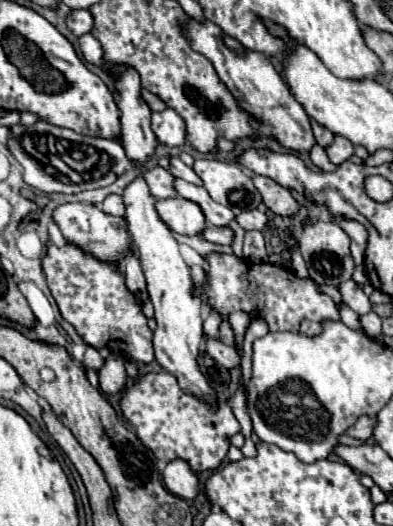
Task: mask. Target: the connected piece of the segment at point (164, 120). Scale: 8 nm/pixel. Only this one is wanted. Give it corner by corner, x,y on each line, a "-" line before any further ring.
164,109
160,113
152,113
152,131
158,141
170,147
178,147
186,143
186,127
184,119
174,109

